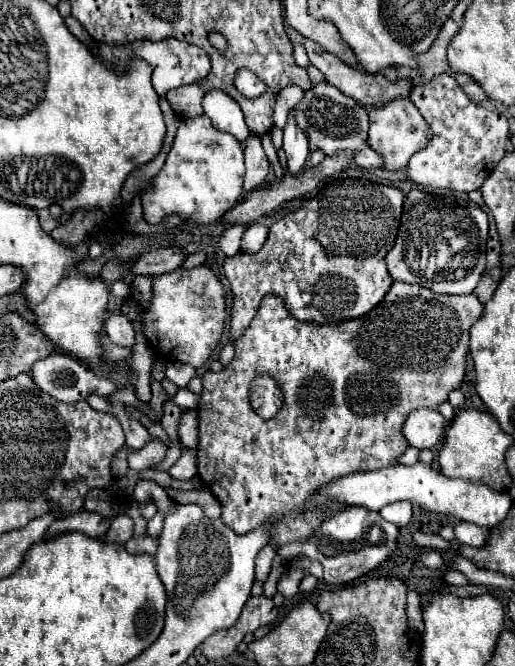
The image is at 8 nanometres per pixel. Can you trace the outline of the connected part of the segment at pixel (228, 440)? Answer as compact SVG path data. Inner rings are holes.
M393 283L393 287L389 289L389 293L385 295L385 299L365 317L361 319L351 319L351 321L341 321L341 323L331 323L331 325L317 325L317 323L301 323L295 317L289 315L289 311L285 311L285 305L279 297L275 295L267 295L249 327L249 331L245 331L245 335L235 341L235 359L219 373L215 371L205 371L203 375L203 395L201 395L201 403L199 403L199 447L197 447L197 459L199 459L199 477L205 483L205 487L217 497L217 501L221 503L221 519L227 527L231 527L235 533L245 535L251 529L255 529L259 523L263 525L267 519L275 519L277 515L281 517L281 521L275 525L275 531L271 533L271 543L273 545L283 545L289 541L301 541L309 535L313 535L313 531L319 527L321 519L331 517L333 513L341 511L345 505L335 505L329 511L317 511L317 513L307 513L307 515L299 515L299 513L291 513L295 507L301 507L307 503L307 499L313 495L313 491L317 491L317 487L323 487L339 477L357 473L357 471L371 471L371 469L381 469L381 467L389 467L397 463L397 457L407 449L405 439L401 437L401 427L407 419L407 413L419 409L419 407L437 407L443 401L447 401L449 391L459 389L463 377L465 377L465 357L467 357L467 343L469 343L469 329L471 325L481 317L483 313L483 305L479 303L477 295L437 295L425 287L419 285L409 285L409 283ZM257 375L273 375L277 379L277 383L281 385L283 393L285 393L285 401L281 411L265 421L263 417L259 417L253 407L249 405L249 385Z

